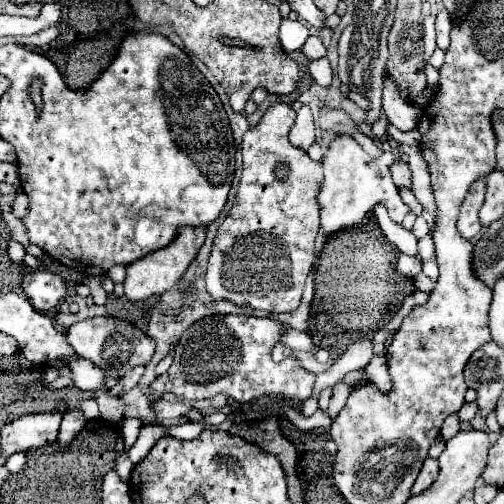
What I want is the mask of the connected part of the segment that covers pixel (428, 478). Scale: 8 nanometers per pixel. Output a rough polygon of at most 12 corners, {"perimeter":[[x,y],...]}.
{"perimeter":[[426,458],[412,486],[412,494],[420,494],[438,476],[438,462]]}

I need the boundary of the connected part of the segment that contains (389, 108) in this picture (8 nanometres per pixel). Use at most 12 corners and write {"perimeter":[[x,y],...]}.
{"perimeter":[[386,74],[382,96],[390,124],[402,132],[414,130],[422,114],[398,94]]}

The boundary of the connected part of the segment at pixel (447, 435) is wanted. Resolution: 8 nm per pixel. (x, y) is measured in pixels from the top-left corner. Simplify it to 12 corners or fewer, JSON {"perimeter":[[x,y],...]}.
{"perimeter":[[452,414],[444,420],[440,436],[444,440],[460,432],[460,418]]}

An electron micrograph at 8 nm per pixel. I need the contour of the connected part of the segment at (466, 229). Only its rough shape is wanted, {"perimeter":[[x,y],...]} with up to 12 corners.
{"perimeter":[[486,178],[470,188],[460,206],[458,232],[474,240],[482,232],[478,210],[484,202]]}

